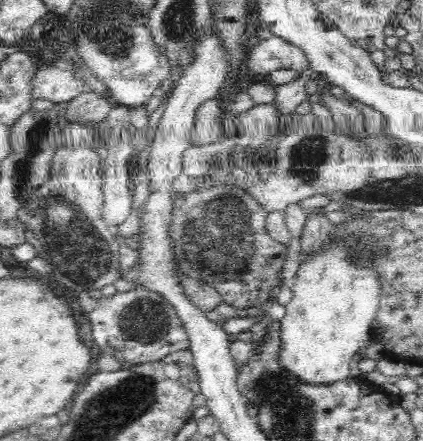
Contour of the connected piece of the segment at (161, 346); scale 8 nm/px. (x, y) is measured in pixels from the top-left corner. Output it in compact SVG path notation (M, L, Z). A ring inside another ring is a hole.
M130 289L102 296L94 310L86 313L86 318L92 324L94 344L104 355L114 357L120 363L144 364L160 360L176 349L189 348L188 335L172 305L149 290Z

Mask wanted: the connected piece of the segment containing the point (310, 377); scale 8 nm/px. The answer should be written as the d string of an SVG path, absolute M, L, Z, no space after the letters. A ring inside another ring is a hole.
M329 239L324 245L320 255L300 264L297 275L291 281L292 298L285 305L285 315L279 326L280 346L276 353L277 366L309 386L330 386L338 380L348 378L350 360L369 340L381 291L374 273L362 269L360 263L350 263L350 258L354 257L348 257L347 244L341 240L331 242Z

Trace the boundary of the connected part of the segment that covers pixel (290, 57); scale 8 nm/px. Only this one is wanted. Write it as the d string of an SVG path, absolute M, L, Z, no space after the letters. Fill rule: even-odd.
M274 35L254 45L248 54L246 66L254 74L269 74L285 68L302 73L309 68L304 52Z

